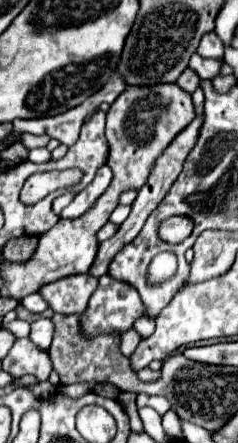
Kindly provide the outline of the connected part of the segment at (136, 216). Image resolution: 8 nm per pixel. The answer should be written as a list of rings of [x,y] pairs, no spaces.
[[[197,116],[185,130],[181,130],[181,134],[177,134],[177,138],[175,138],[175,140],[169,144],[169,148],[163,152],[163,156],[157,158],[157,162],[155,162],[155,166],[153,166],[153,170],[151,170],[151,176],[149,176],[149,180],[147,180],[147,184],[137,192],[137,198],[135,198],[135,202],[133,202],[133,210],[131,210],[129,218],[121,224],[119,232],[117,232],[113,238],[101,242],[99,252],[97,252],[97,258],[95,258],[89,274],[93,274],[95,278],[107,274],[109,262],[115,258],[117,250],[121,250],[125,244],[129,244],[129,242],[141,232],[141,226],[145,224],[145,220],[149,218],[149,214],[159,206],[161,198],[169,192],[169,186],[173,186],[173,178],[177,178],[177,174],[181,174],[183,162],[185,162],[185,158],[189,156],[189,150],[193,148],[193,142],[197,142],[197,134],[199,134],[199,130],[201,130],[201,122],[203,122],[203,116]]]

